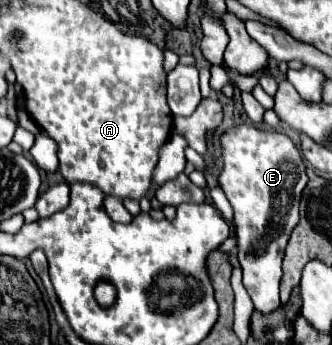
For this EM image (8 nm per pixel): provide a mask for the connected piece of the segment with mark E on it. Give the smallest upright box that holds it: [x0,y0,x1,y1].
[216,123,308,313]

